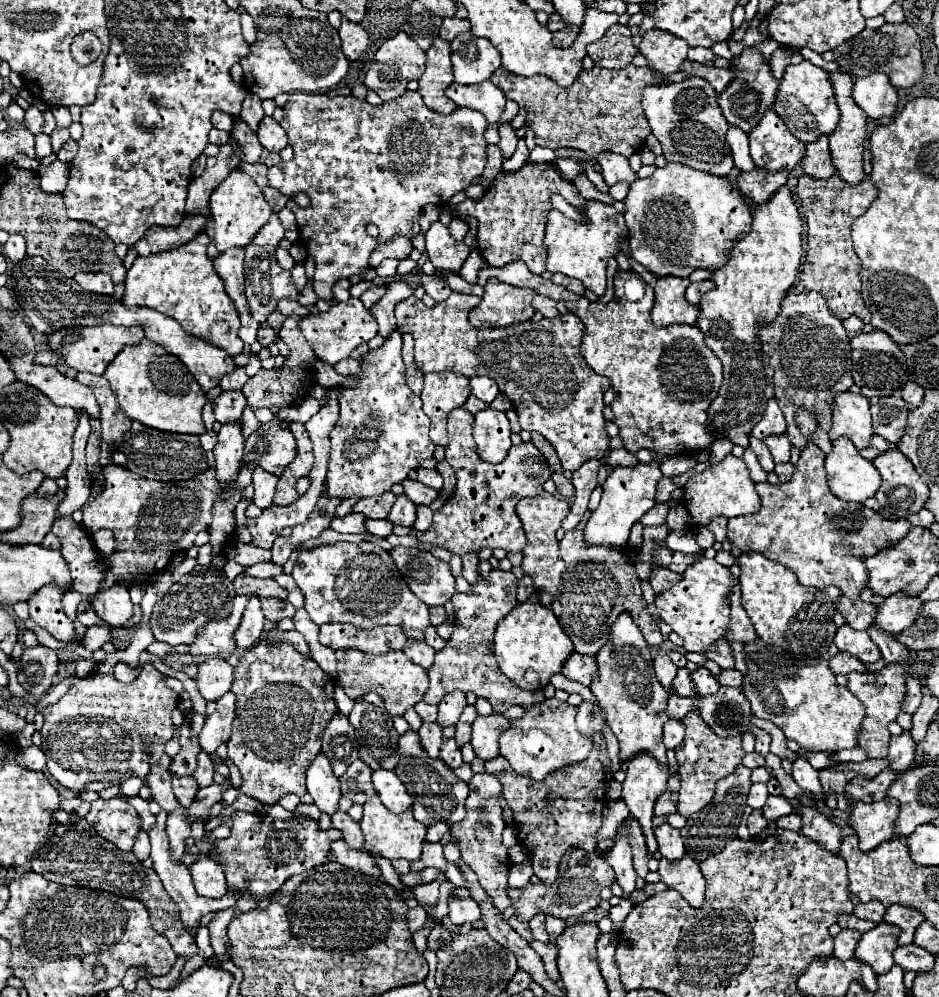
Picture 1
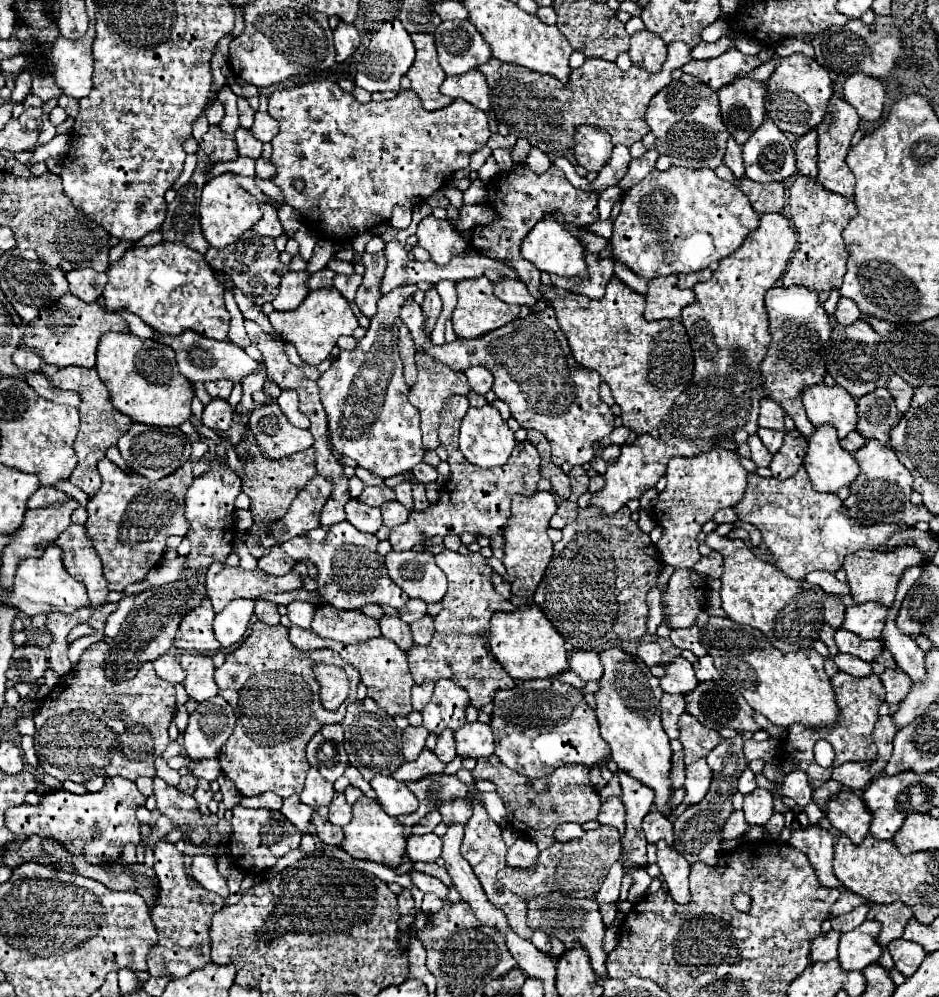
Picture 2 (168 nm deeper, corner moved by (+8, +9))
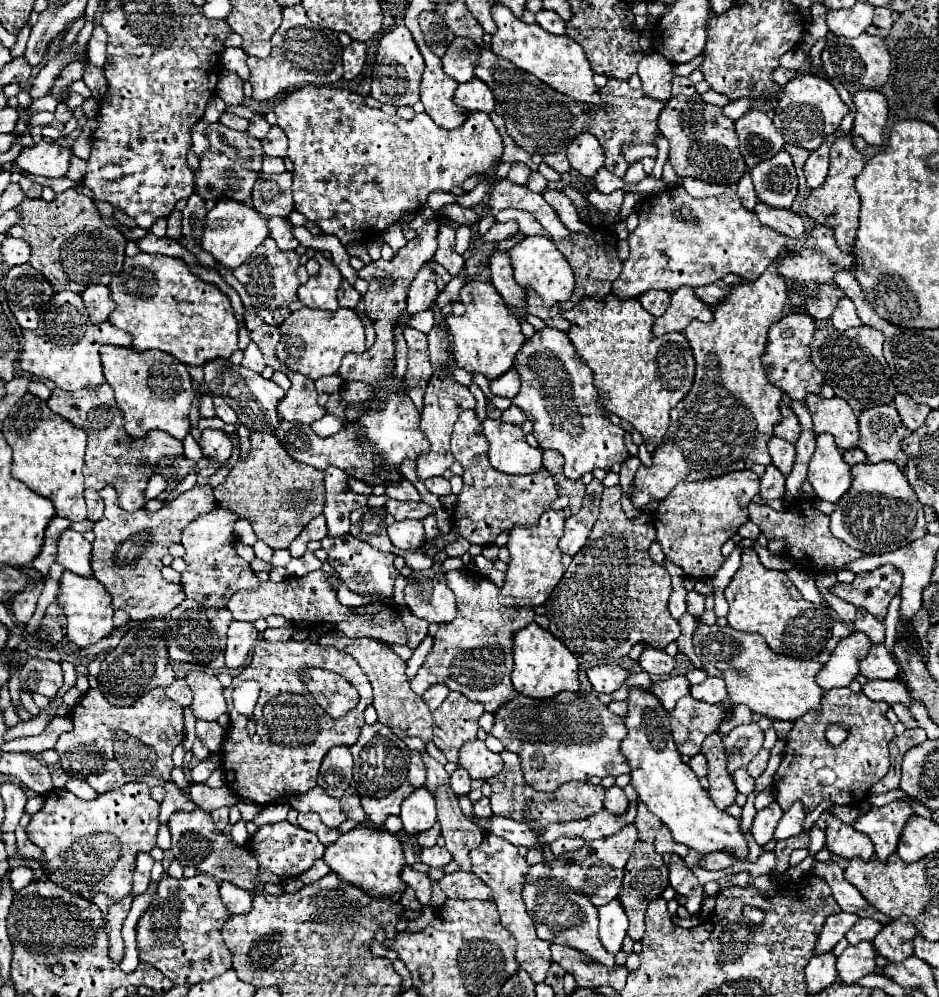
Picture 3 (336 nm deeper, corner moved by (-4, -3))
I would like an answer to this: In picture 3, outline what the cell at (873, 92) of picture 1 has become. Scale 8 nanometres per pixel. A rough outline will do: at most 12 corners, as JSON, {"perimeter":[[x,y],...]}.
{"perimeter":[[861,89],[853,95],[853,133],[883,143],[887,101]]}

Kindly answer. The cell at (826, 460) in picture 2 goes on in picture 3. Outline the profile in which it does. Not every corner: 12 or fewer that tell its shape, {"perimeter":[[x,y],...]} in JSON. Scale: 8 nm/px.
{"perimeter":[[817,435],[807,481],[819,499],[837,503],[851,487],[851,467],[833,435]]}

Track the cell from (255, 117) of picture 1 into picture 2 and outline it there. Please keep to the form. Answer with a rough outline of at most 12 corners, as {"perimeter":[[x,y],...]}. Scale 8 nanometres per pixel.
{"perimeter":[[239,97],[239,123],[251,129],[255,111]]}

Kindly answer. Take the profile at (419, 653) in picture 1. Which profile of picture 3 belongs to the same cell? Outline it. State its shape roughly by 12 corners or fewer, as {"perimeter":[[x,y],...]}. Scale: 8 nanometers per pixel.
{"perimeter":[[325,571],[237,591],[237,621],[283,615],[345,637],[407,645],[399,609],[353,613]]}

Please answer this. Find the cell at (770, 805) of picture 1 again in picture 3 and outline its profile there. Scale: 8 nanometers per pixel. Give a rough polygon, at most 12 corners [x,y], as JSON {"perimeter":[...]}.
{"perimeter":[[775,801],[757,811],[751,833],[761,847],[773,839],[783,811]]}

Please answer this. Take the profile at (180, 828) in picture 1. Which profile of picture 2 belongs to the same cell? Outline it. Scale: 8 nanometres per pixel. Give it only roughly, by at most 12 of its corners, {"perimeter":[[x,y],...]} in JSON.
{"perimeter":[[153,847],[159,933],[149,975],[173,979],[209,957],[209,921],[223,899],[191,885],[183,857]]}

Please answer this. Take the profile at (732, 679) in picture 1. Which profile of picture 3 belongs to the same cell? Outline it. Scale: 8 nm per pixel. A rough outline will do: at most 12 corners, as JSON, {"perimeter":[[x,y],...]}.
{"perimeter":[[707,677],[691,685],[691,695],[705,703],[727,699],[725,681]]}

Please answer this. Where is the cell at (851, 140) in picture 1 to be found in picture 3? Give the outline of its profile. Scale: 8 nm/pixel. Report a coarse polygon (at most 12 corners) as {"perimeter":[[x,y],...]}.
{"perimeter":[[851,135],[831,145],[827,181],[805,211],[851,253],[859,227],[855,177],[863,157]]}

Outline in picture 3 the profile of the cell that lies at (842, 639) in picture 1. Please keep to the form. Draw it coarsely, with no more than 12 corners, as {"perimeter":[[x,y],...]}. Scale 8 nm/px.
{"perimeter":[[873,645],[863,661],[867,679],[897,679],[899,667],[885,645]]}

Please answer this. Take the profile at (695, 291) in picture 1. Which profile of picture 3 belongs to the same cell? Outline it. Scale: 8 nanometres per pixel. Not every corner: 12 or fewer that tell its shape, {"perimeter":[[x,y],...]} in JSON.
{"perimeter":[[725,281],[695,289],[697,297],[711,307],[719,305],[731,285]]}

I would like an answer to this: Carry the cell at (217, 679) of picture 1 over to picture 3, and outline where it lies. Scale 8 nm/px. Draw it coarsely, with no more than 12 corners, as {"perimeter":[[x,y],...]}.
{"perimeter":[[197,671],[185,681],[197,719],[217,721],[227,711],[215,675]]}

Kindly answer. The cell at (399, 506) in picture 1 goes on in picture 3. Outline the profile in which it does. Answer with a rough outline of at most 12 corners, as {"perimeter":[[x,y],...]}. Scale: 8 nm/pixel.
{"perimeter":[[415,519],[389,525],[397,549],[421,549],[425,531]]}

